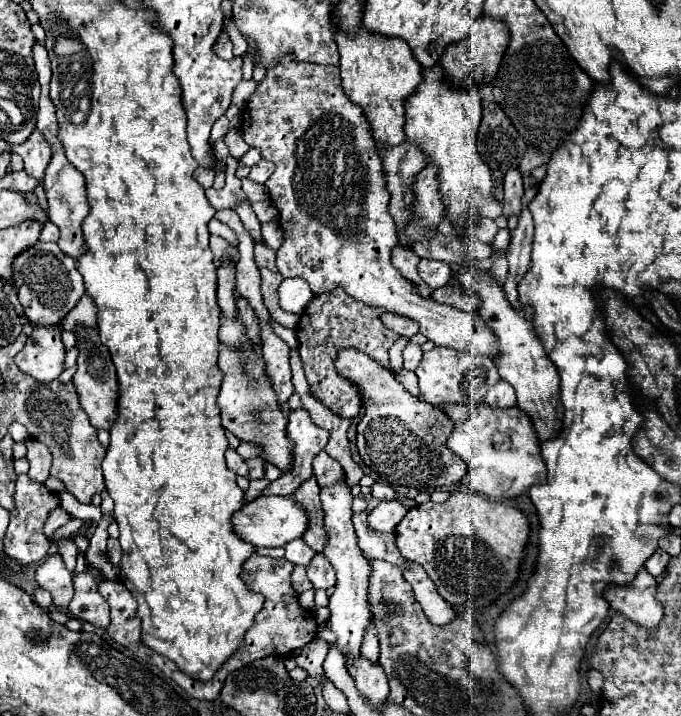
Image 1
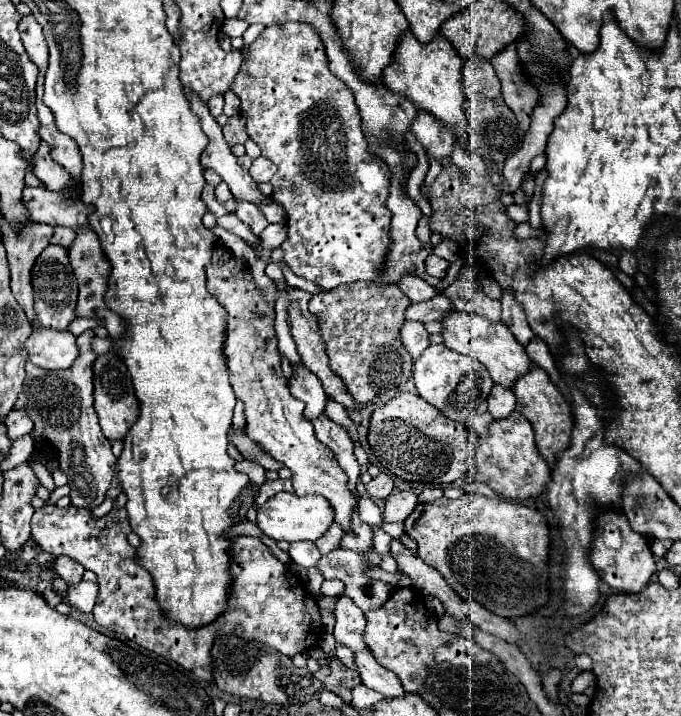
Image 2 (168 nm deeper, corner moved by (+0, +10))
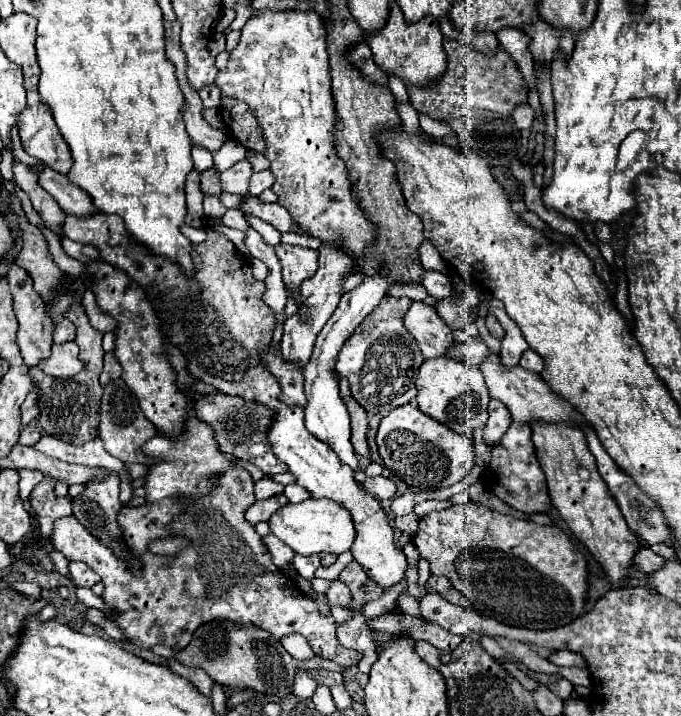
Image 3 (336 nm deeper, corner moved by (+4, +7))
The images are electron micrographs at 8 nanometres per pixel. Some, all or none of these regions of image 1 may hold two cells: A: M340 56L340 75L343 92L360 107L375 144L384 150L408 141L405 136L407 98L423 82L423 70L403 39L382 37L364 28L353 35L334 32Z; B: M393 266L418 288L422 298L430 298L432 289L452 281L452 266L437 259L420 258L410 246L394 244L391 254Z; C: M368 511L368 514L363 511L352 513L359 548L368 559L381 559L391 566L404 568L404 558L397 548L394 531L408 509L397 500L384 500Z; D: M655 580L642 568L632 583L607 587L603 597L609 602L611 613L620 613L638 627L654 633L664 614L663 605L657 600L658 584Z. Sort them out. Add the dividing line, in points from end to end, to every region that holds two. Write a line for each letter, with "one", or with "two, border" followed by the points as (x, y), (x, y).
A: one
B: two, border (420, 258), (416, 264), (418, 274), (431, 290)
C: two, border (367, 514), (366, 522), (374, 530), (393, 533)
D: one

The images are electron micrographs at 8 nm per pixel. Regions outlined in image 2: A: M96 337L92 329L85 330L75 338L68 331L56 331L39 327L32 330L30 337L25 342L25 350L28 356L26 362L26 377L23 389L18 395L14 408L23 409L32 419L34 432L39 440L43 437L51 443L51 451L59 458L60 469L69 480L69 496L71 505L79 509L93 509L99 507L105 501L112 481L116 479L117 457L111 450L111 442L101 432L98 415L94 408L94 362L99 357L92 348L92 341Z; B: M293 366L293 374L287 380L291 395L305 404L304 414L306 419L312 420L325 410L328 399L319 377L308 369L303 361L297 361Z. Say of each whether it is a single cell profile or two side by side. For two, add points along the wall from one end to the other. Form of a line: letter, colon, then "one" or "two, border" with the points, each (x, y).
A: two, border (76, 338), (79, 352), (72, 364), (67, 368), (48, 370), (30, 361), (28, 362)
B: one

